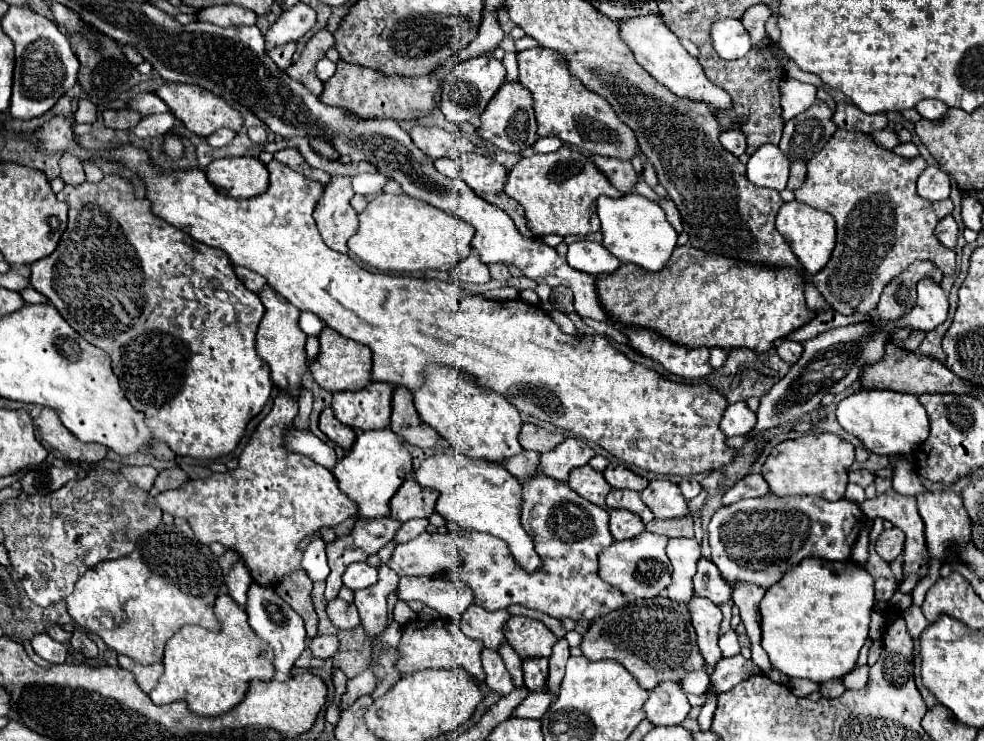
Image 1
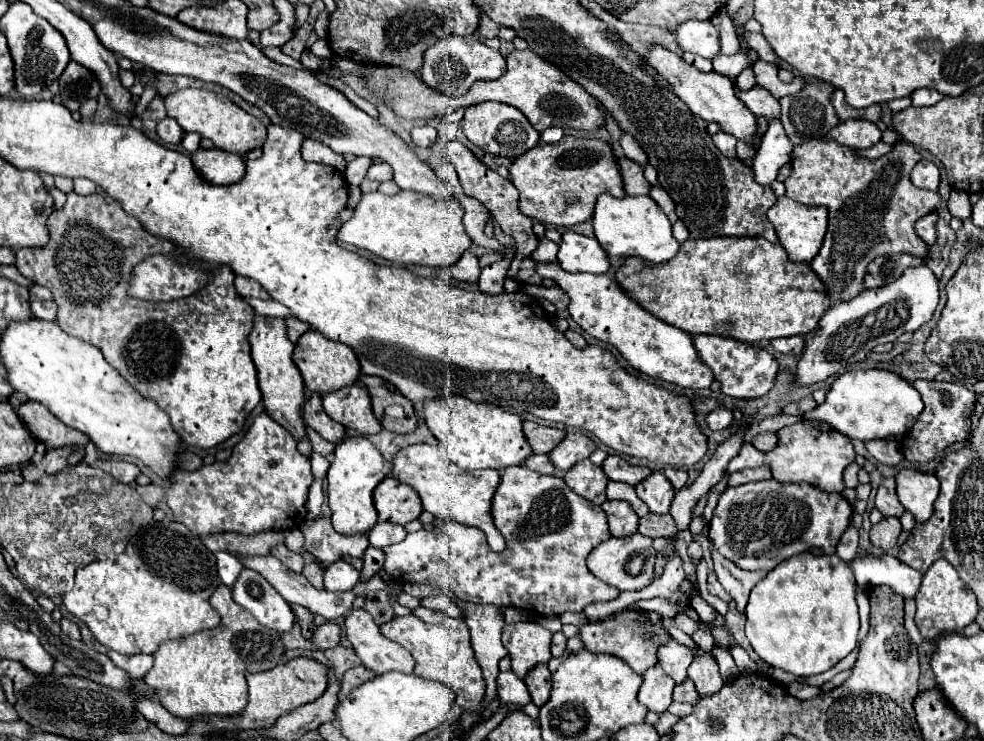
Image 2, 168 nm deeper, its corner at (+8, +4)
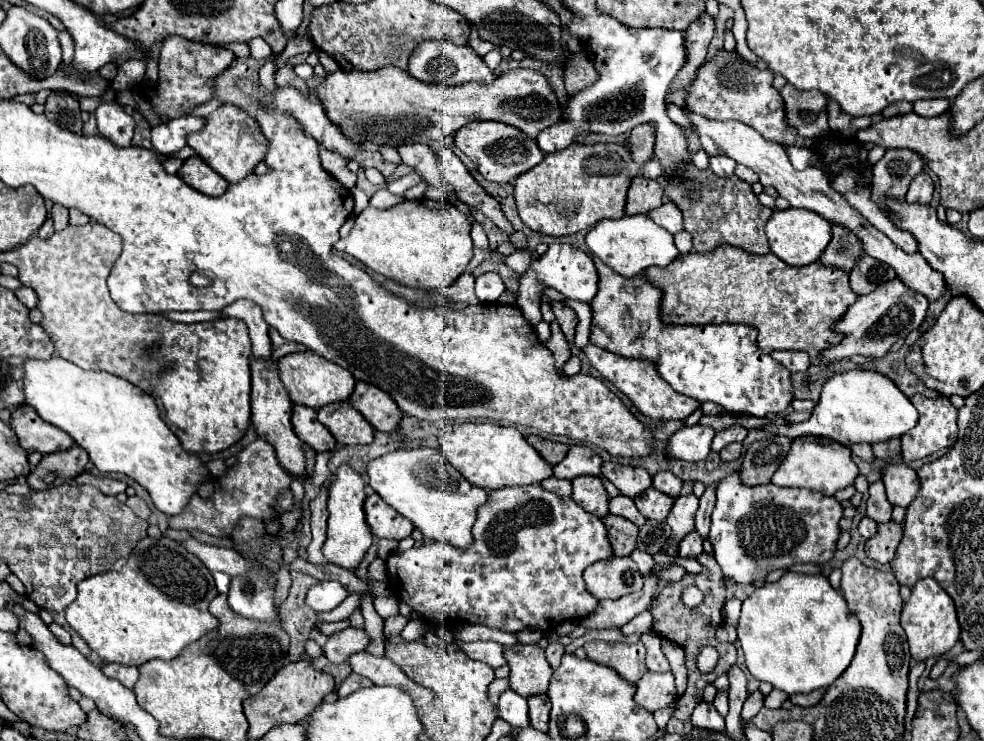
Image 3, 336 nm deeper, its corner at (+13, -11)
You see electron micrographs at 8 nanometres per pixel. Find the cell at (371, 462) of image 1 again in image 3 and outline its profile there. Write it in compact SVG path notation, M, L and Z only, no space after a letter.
M340 464L336 474L330 480L328 486L328 538L322 548L324 556L328 556L328 562L338 564L346 570L356 570L360 560L364 558L366 550L372 546L372 532L366 524L364 516L364 500L366 500L366 482L362 474L358 474L350 464Z

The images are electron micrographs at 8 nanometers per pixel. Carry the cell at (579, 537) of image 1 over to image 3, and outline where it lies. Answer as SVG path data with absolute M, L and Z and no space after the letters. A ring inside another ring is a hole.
M528 486L528 488L500 488L500 490L492 490L488 496L488 502L478 508L478 520L474 524L474 544L470 548L454 548L452 544L444 544L444 542L434 542L434 544L424 544L420 548L410 548L404 552L394 552L388 560L388 576L390 576L390 588L400 596L402 602L406 602L408 606L412 606L420 617L426 621L431 621L432 626L440 626L445 629L454 626L455 623L469 623L469 624L484 624L490 628L498 628L498 630L506 630L506 632L522 632L522 630L530 630L530 628L538 628L542 632L552 630L558 626L558 622L562 620L584 620L584 616L590 616L596 610L598 600L586 590L584 580L582 580L582 572L586 566L594 564L596 560L608 558L612 556L612 546L608 542L606 536L606 528L602 524L600 518L588 514L586 510L582 510L578 504L574 504L572 498L560 498L548 490L542 490L540 486ZM442 616L443 620L439 622L437 618Z

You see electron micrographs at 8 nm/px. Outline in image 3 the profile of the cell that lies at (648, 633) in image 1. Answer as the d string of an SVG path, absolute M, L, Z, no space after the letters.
M588 642L584 644L584 650L588 660L616 670L630 684L636 684L646 672L646 646L642 642Z

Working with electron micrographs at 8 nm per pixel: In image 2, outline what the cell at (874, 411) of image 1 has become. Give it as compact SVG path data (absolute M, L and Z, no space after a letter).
M851 369L841 373L825 401L817 405L815 409L807 411L803 419L817 419L829 423L839 433L845 433L851 439L885 439L889 435L905 435L913 423L915 417L923 411L923 399L917 393L917 389L901 379L897 373L885 371L885 369Z

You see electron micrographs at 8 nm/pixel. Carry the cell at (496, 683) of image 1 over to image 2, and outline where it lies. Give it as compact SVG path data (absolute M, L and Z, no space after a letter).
M513 671L499 673L499 677L497 677L497 693L499 693L501 703L517 703L517 705L531 703L531 695L527 691L527 685Z

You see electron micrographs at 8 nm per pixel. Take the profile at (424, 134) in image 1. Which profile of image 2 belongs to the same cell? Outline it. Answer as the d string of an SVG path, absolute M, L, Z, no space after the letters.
M417 125L411 129L411 141L419 147L429 147L437 141L437 129L431 125Z

